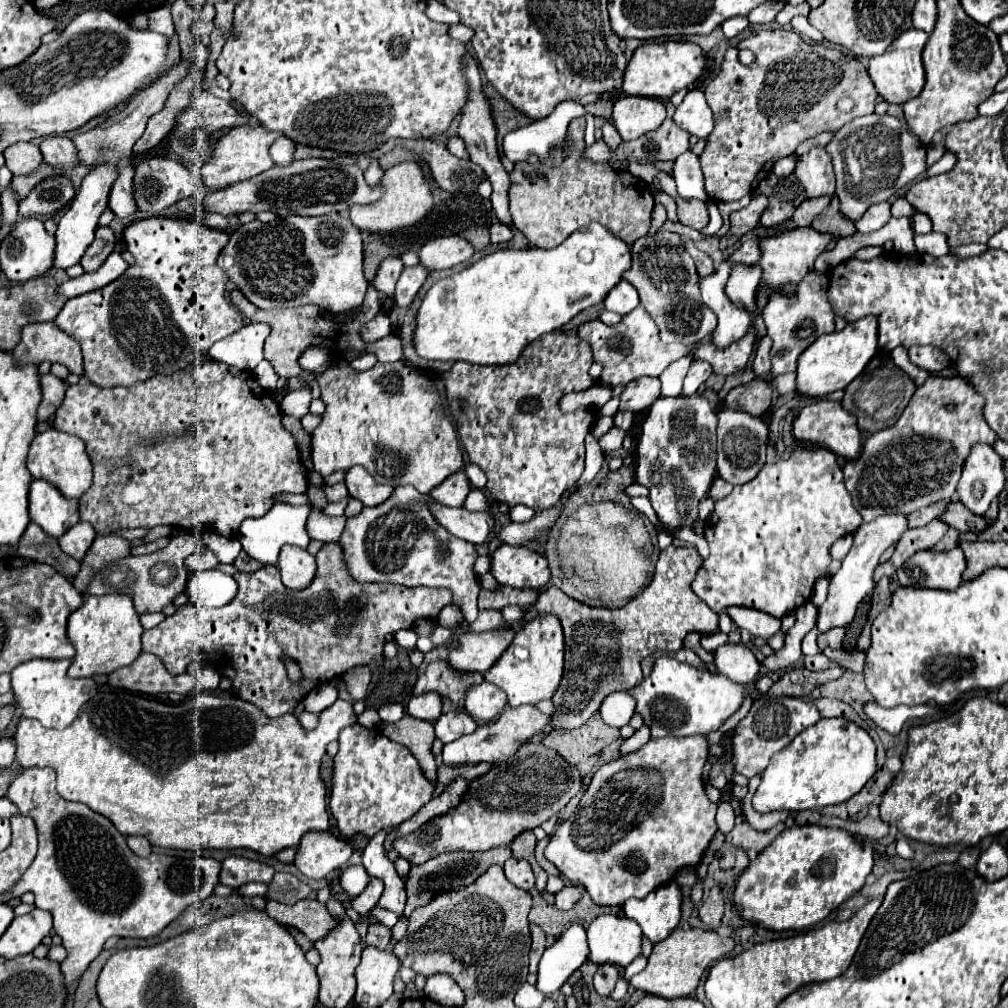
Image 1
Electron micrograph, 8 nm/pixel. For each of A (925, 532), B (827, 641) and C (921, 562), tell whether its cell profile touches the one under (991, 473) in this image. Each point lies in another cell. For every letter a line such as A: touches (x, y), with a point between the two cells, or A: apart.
A: apart
B: apart
C: apart

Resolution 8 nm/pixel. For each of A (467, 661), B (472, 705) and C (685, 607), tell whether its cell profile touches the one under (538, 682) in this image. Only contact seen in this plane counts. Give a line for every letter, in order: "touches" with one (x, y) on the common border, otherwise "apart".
A: touches (501, 654)
B: touches (500, 688)
C: touches (564, 647)

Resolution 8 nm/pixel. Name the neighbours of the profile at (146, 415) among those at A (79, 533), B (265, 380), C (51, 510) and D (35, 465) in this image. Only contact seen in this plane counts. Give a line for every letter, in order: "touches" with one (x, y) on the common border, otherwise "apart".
A: touches (90, 524)
B: touches (261, 385)
C: touches (78, 510)
D: touches (85, 451)

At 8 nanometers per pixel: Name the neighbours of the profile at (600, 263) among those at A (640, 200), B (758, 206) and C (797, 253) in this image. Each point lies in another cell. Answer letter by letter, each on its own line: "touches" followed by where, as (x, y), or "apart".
A: touches (582, 228)
B: apart
C: apart

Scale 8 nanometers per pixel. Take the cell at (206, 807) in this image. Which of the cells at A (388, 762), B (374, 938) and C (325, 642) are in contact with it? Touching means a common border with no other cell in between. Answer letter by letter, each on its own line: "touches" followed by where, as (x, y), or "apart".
A: touches (345, 727)
B: apart
C: touches (259, 707)

